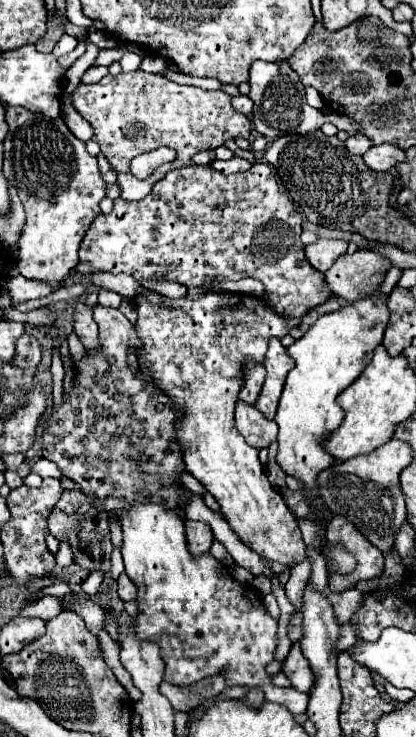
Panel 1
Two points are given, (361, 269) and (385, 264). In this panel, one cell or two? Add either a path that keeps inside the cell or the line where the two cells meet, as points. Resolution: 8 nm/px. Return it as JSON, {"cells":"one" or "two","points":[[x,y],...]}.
{"cells":"one","points":[[372,264]]}

